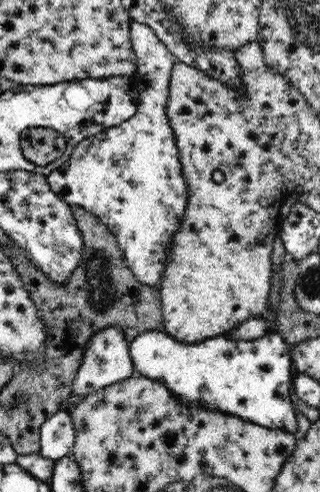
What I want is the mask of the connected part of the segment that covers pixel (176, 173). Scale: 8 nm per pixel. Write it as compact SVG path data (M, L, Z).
M132 21L129 35L138 65L134 90L139 93L139 103L135 115L117 127L110 127L97 135L86 136L73 148L72 154L62 167L51 171L46 178L51 191L54 191L59 199L69 205L83 207L93 214L93 217L106 224L117 238L125 261L137 280L159 288L161 273L165 271L165 255L169 251L173 235L182 227L186 203L185 176L177 153L175 134L170 129L169 118L165 113L165 103L169 99L170 76L176 57L147 25Z

